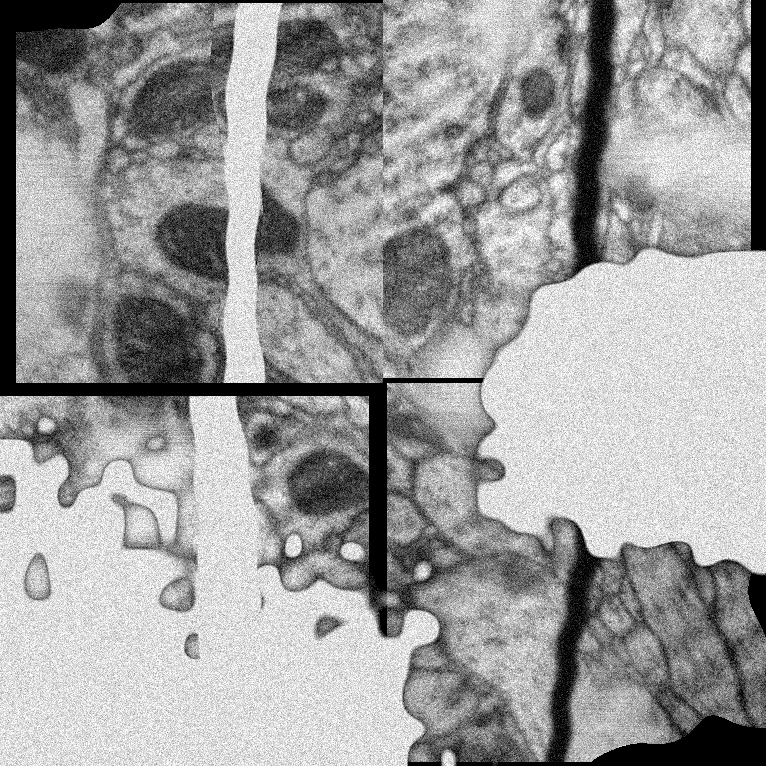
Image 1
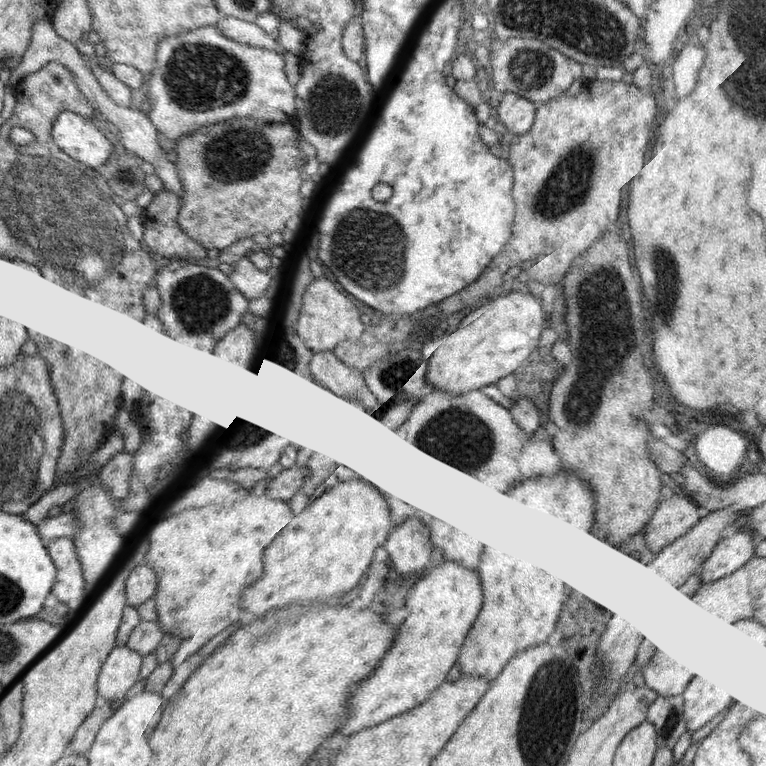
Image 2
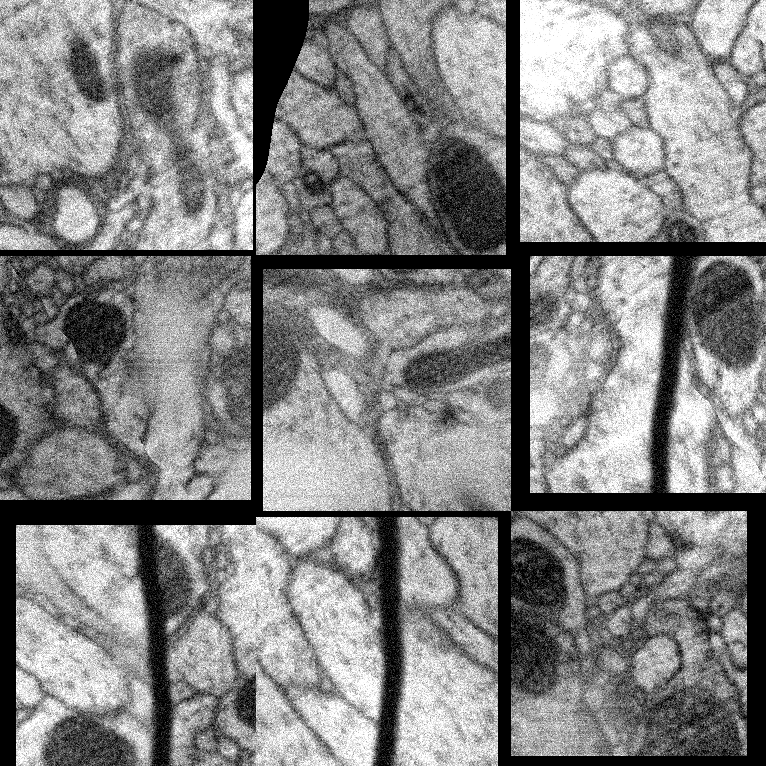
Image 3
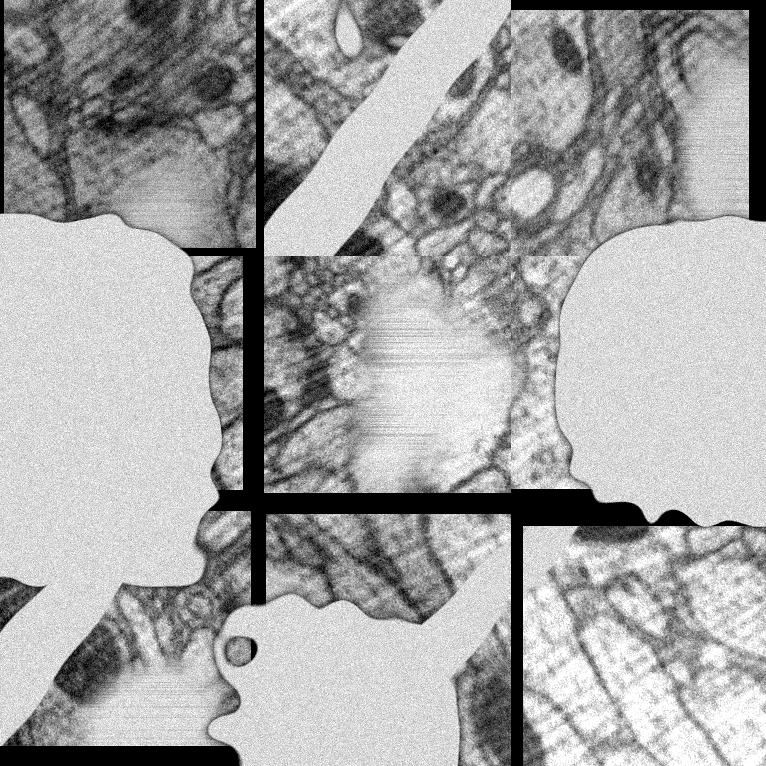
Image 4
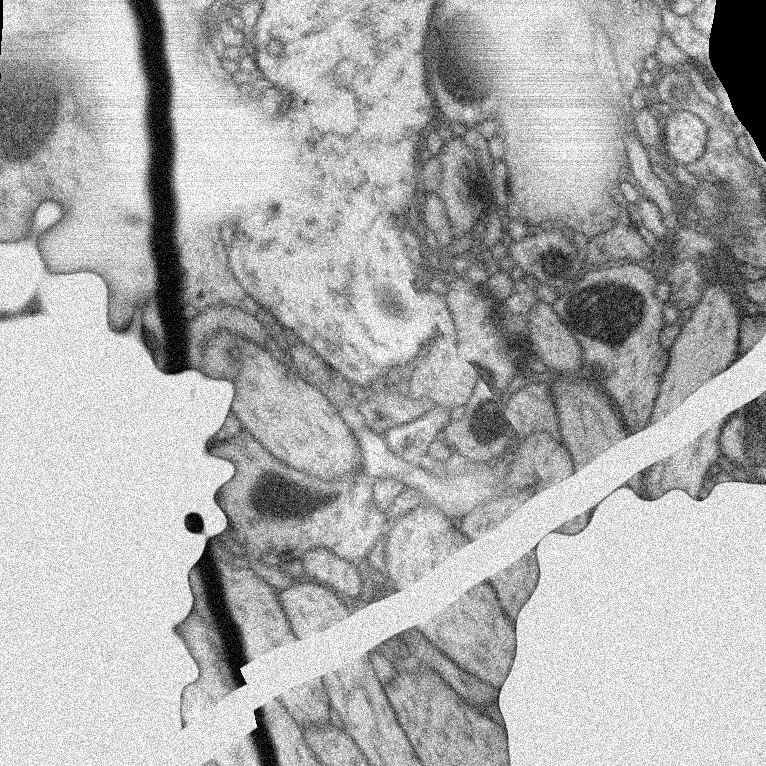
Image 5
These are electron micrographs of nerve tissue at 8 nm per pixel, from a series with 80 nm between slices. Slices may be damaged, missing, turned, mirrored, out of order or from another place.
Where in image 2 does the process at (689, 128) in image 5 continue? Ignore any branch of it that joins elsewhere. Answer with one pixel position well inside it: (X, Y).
(77, 137)

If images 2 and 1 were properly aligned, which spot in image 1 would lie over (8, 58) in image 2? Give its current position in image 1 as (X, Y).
(714, 65)

